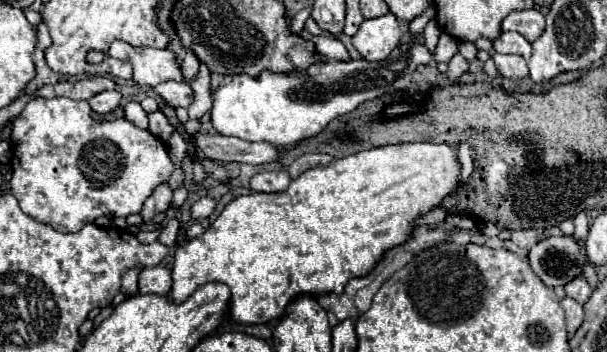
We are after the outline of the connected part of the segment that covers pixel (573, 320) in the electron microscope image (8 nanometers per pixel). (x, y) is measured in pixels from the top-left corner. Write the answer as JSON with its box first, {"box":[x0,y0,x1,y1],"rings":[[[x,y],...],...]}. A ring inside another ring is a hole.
{"box":[562,298,584,336],"rings":[[[564,298],[562,302],[562,308],[566,312],[566,326],[568,326],[568,336],[574,336],[574,332],[578,330],[578,326],[582,324],[584,320],[584,310],[582,310],[582,304],[578,304],[576,300],[572,298]]]}

